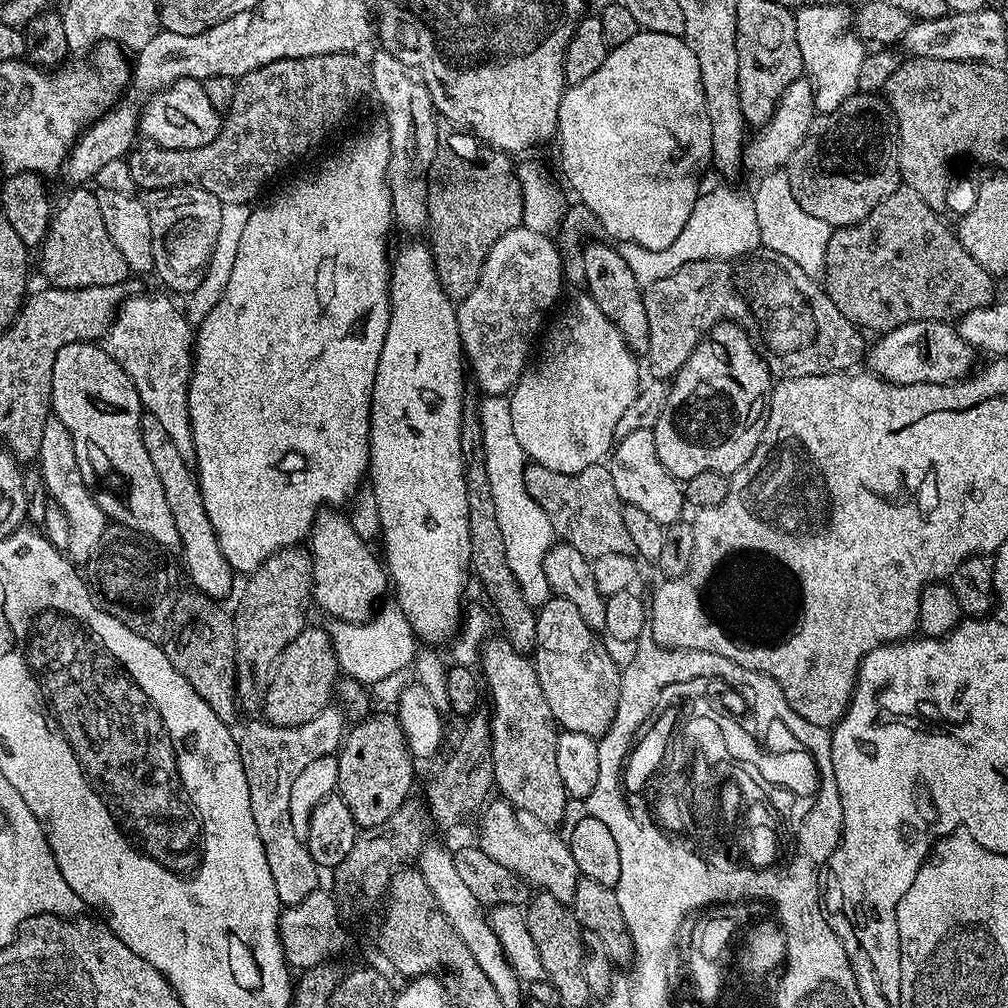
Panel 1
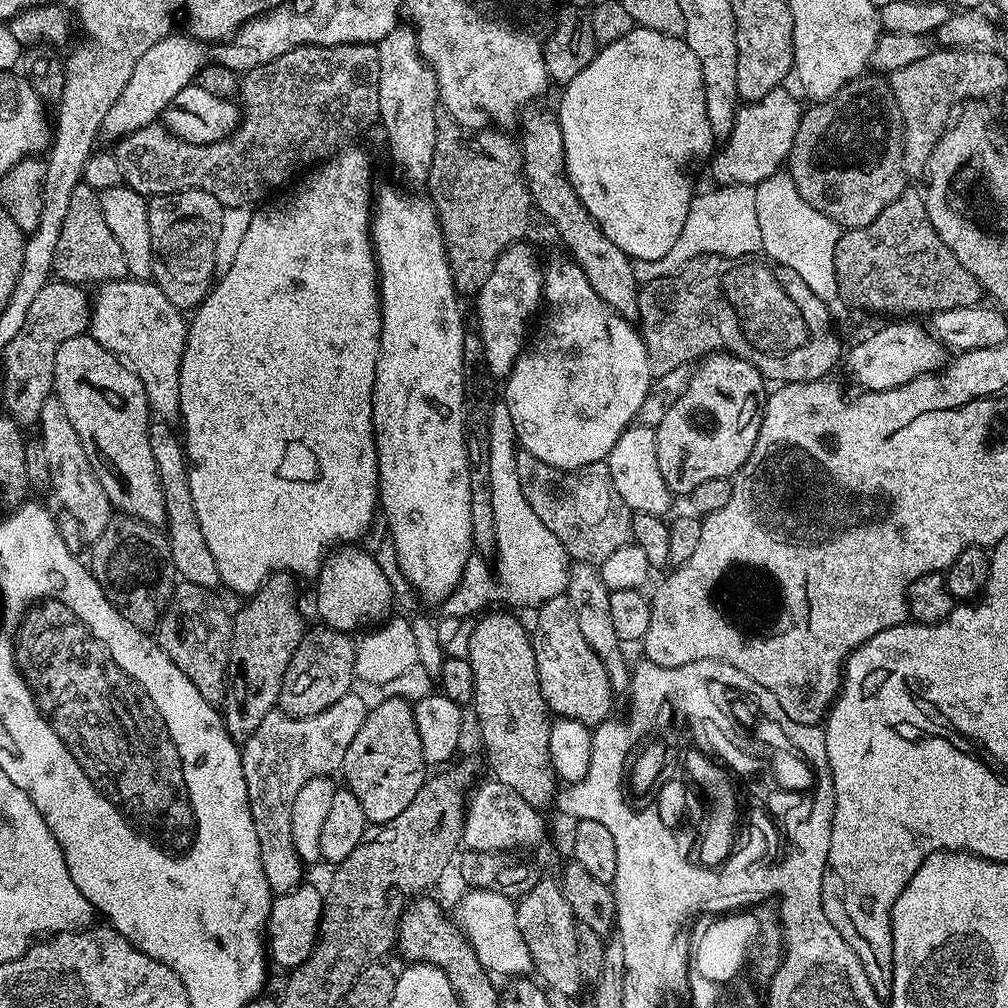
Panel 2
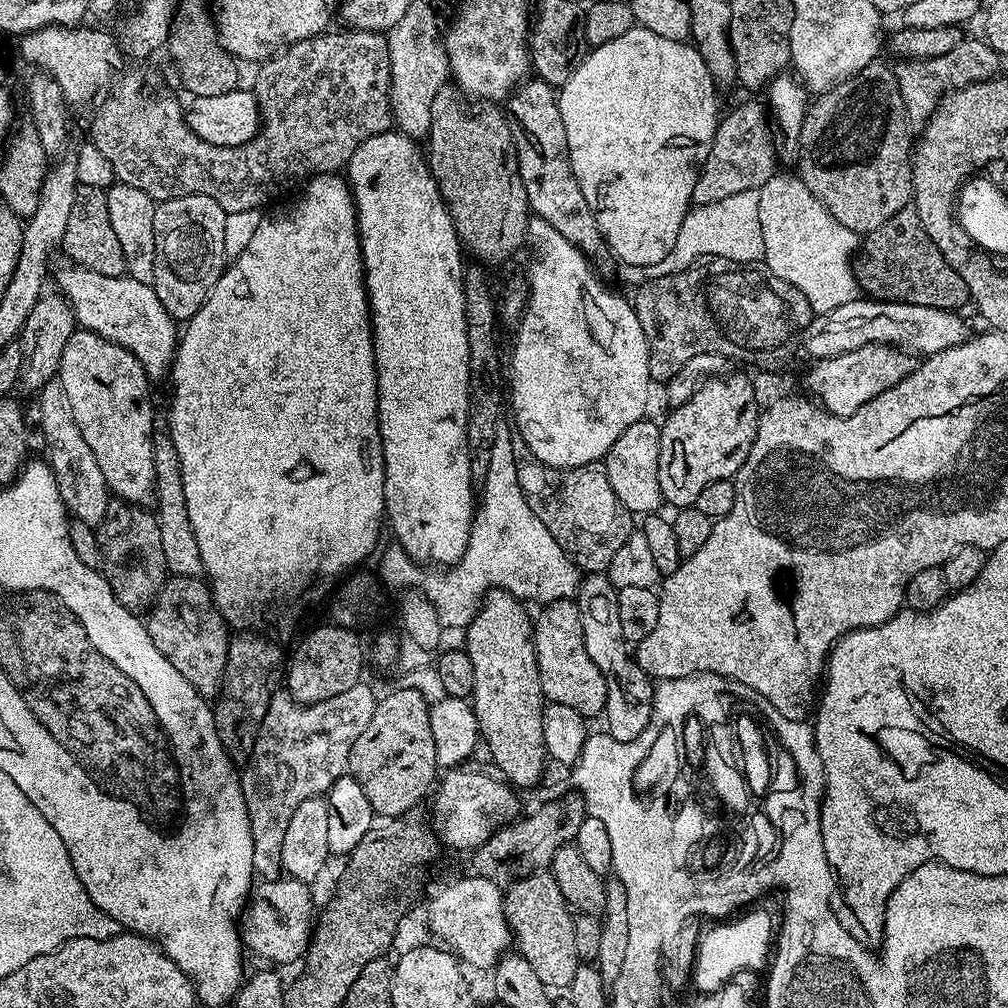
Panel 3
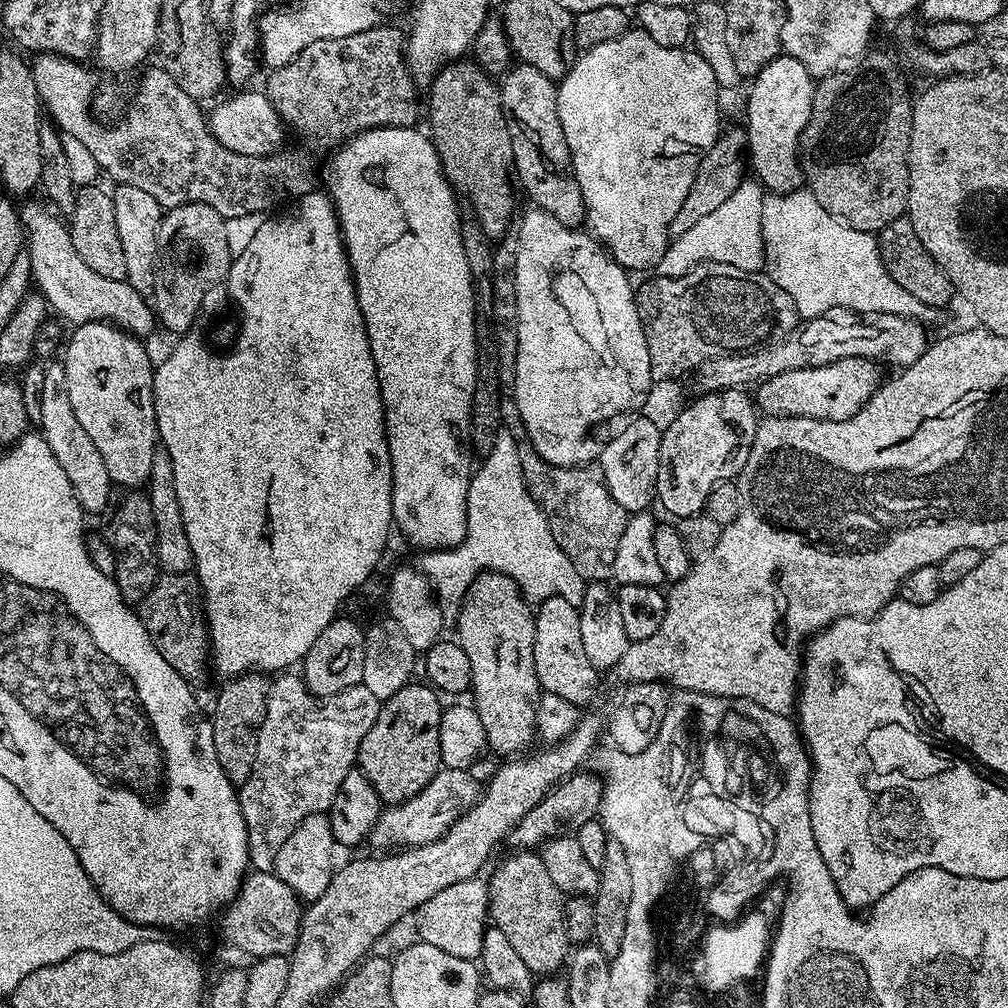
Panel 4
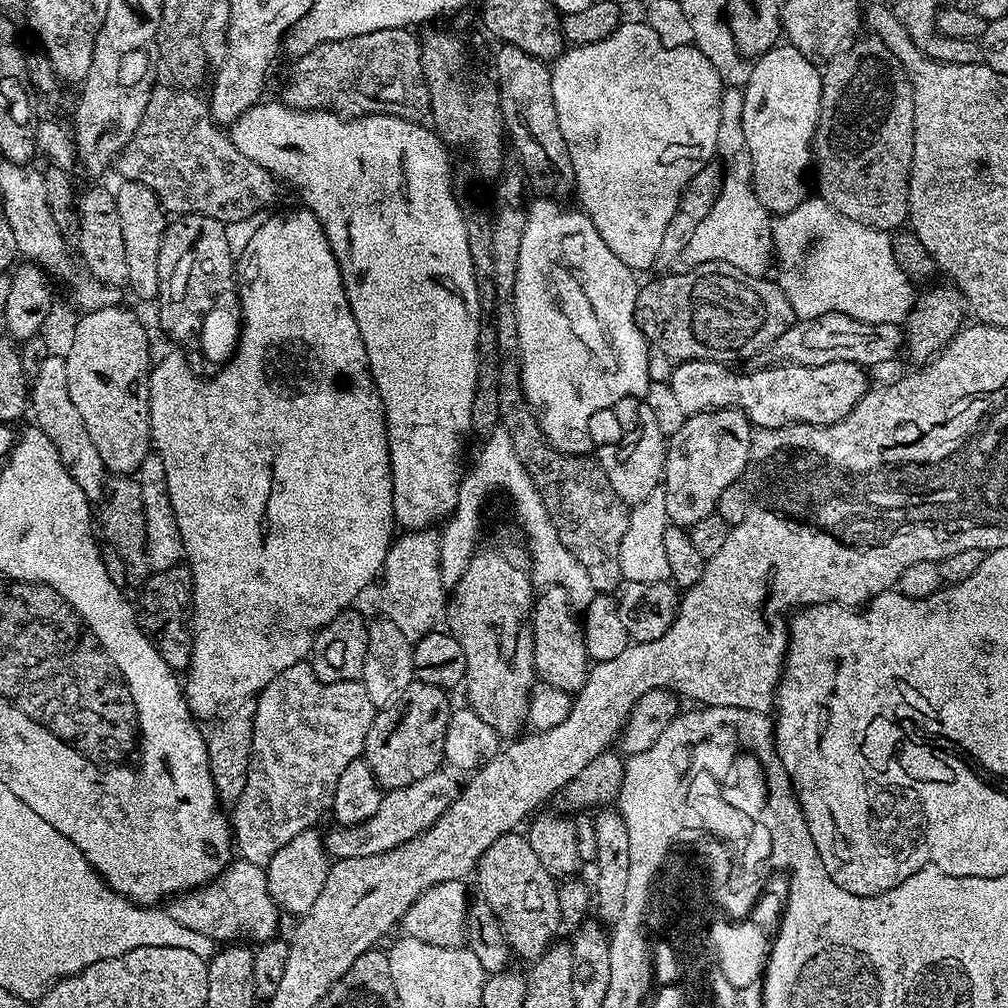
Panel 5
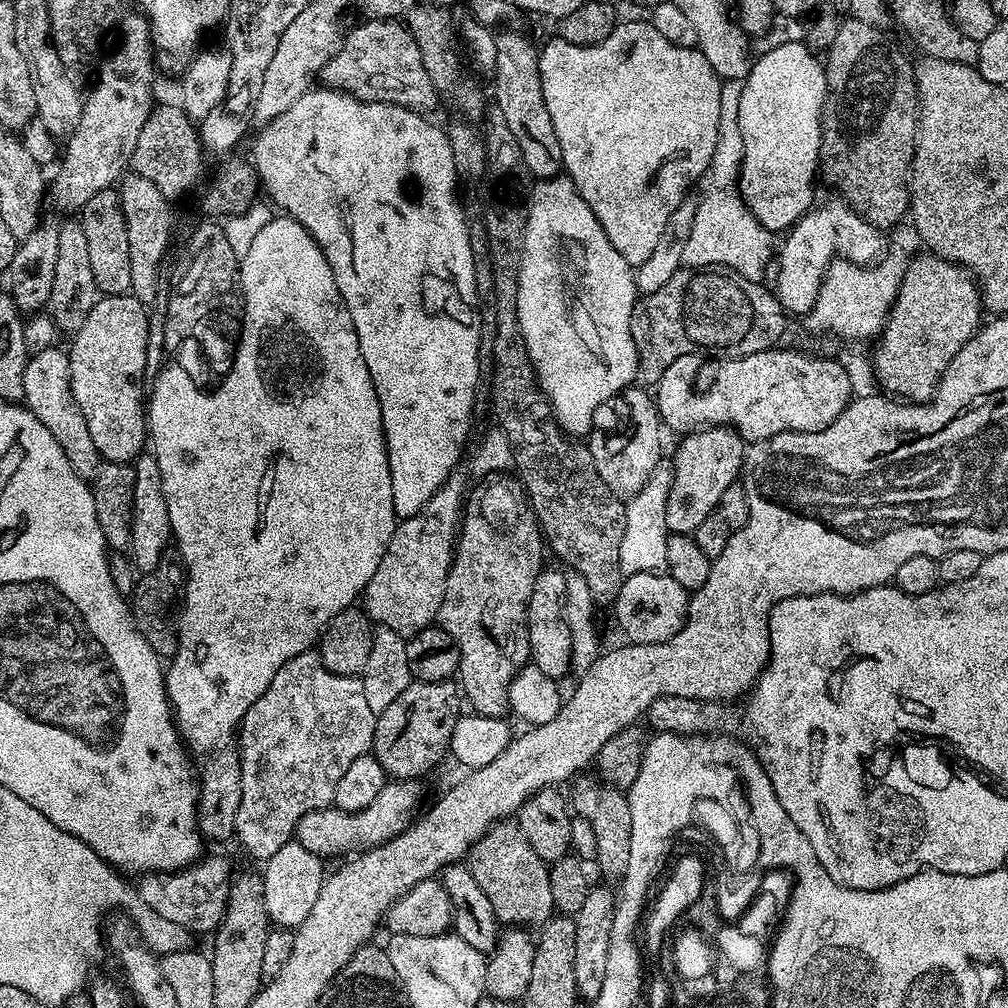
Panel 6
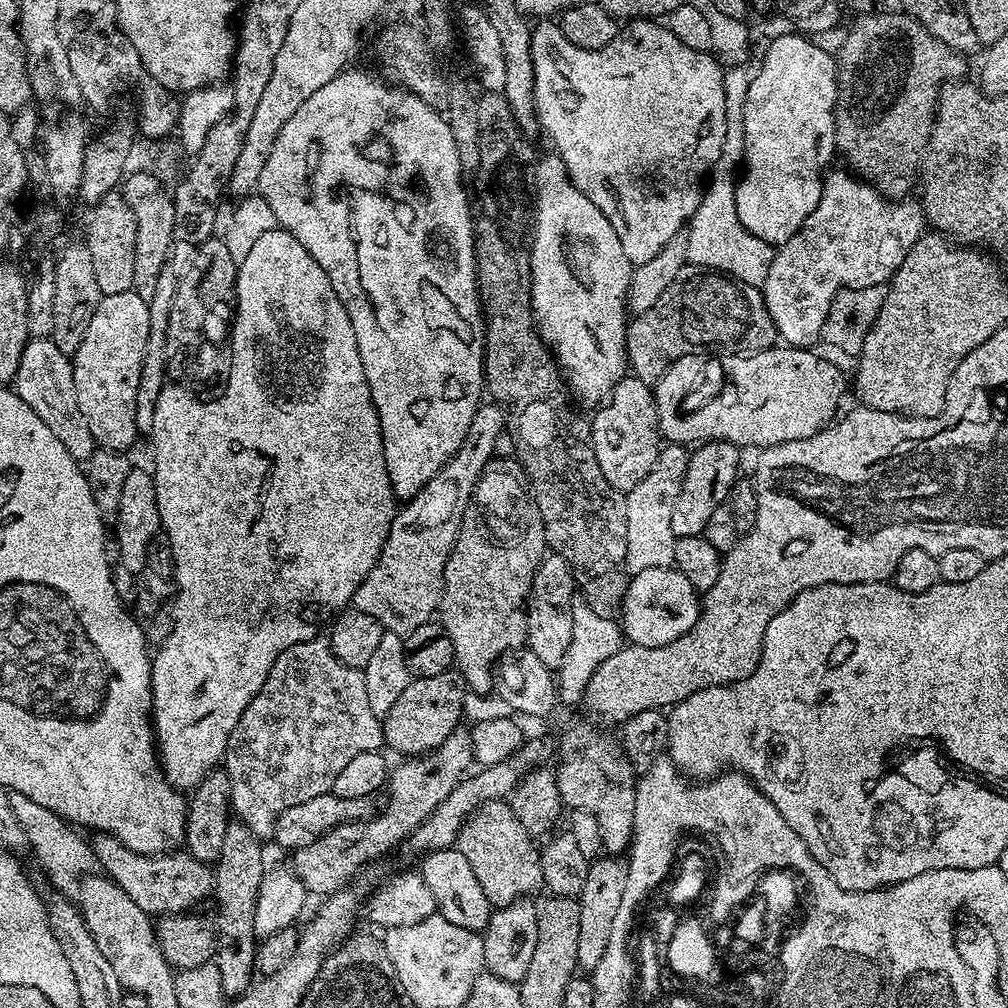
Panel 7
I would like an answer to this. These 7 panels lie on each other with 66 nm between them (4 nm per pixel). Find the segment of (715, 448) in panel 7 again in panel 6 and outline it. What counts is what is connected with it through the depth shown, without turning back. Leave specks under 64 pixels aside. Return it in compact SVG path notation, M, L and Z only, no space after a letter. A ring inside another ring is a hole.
M705 426L689 432L676 448L672 465L672 489L666 502L666 526L669 533L691 534L712 512L720 506L726 486L737 483L744 466L746 441L727 426Z

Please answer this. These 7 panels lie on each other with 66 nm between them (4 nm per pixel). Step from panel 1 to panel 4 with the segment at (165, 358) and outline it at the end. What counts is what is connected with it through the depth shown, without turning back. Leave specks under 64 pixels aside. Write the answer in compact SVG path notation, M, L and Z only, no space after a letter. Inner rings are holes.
M36 198L25 199L18 211L26 233L26 255L30 258L32 278L40 295L48 301L49 309L69 320L72 326L102 320L137 338L148 338L158 321L153 305L144 301L147 300L145 293L134 290L127 280L102 278L102 274L90 270L90 266L82 262L78 250L74 250L69 225L65 221L63 224L59 220L61 217L47 203L39 204L32 199Z

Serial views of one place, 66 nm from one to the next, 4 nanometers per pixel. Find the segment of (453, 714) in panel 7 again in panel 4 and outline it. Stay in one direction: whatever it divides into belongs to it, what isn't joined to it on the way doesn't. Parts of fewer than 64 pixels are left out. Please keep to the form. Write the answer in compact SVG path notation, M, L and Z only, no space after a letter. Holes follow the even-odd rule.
M409 682L398 694L383 701L374 726L370 726L366 738L362 738L358 767L370 778L370 786L374 786L381 801L388 806L414 798L442 767L438 742L441 697L427 683L416 683Z

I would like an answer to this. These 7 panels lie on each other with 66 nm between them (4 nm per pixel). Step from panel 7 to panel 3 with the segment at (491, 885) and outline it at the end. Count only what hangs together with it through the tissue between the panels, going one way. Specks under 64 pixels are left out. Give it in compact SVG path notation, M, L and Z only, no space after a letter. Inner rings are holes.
M541 870L507 885L503 893L504 917L512 933L515 951L530 962L534 974L549 990L567 990L582 961L574 950L574 912L562 898L551 871Z

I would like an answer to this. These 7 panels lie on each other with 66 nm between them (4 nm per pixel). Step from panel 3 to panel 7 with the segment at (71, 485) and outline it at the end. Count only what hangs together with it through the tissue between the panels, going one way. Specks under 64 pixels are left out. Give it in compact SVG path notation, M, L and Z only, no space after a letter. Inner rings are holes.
M29 339L28 345L22 350L22 362L18 362L18 374L14 381L14 391L50 426L54 438L66 446L70 458L86 462L97 450L94 434L90 434L90 426L86 418L82 418L82 410L78 410L78 394L74 390L74 370L72 361L58 346L54 346L52 339Z

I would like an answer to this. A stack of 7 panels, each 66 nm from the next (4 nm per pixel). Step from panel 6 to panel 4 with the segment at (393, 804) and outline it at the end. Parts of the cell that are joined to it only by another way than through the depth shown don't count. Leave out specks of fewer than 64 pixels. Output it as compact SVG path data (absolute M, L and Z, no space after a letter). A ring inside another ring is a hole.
M441 767L432 781L418 794L414 794L414 798L385 807L381 811L378 822L368 835L367 843L373 844L376 850L396 850L401 846L420 848L423 844L442 838L448 827L480 799L482 784L473 774L467 768Z

